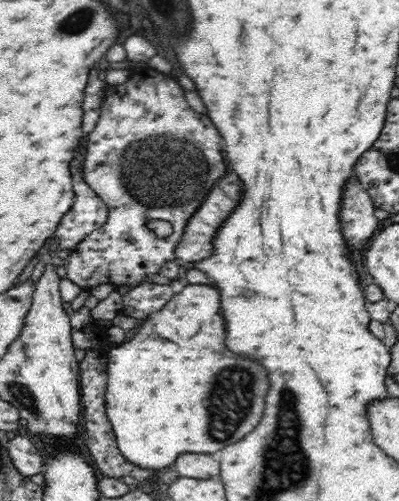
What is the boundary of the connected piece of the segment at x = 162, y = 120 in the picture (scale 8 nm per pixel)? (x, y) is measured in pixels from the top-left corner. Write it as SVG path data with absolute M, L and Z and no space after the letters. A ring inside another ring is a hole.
M149 66L137 67L130 69L130 76L124 83L119 85L107 84L104 89L105 95L103 95L103 103L101 103L101 113L99 113L97 125L95 125L95 129L87 137L87 149L85 149L85 161L83 161L83 177L85 177L85 181L87 181L89 187L107 204L108 218L99 229L92 231L80 244L72 248L69 257L61 265L66 270L66 278L79 285L79 287L84 287L86 291L89 291L92 287L101 285L101 283L109 283L114 286L130 285L132 288L135 285L141 284L141 279L145 275L159 273L159 268L165 261L171 261L171 259L176 258L174 252L175 245L181 241L181 235L183 235L185 225L187 225L187 219L197 211L197 207L203 203L205 195L213 189L213 185L216 185L219 177L224 177L228 172L227 162L223 157L223 149L221 149L221 141L223 139L221 139L219 131L211 123L209 116L197 113L197 111L187 104L183 96L185 90L174 77L161 73ZM152 219L169 221L173 226L173 233L165 238L157 236L147 226Z

